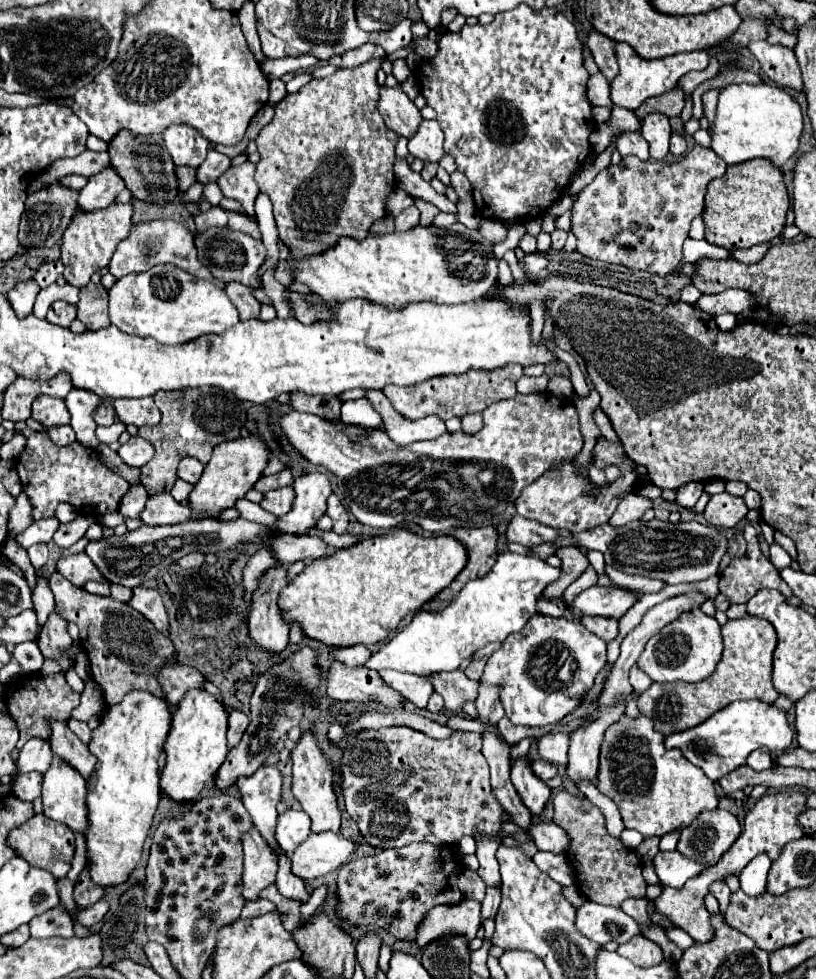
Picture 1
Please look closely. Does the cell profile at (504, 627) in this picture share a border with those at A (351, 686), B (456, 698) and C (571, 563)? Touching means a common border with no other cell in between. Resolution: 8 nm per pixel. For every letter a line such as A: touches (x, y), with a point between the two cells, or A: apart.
A: touches (370, 668)
B: touches (442, 671)
C: touches (553, 581)

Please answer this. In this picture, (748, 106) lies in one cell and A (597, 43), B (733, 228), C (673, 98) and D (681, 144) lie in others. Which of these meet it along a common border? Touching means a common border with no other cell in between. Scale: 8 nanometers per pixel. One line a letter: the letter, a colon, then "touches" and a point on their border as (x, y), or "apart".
A: apart
B: touches (756, 158)
C: apart
D: apart

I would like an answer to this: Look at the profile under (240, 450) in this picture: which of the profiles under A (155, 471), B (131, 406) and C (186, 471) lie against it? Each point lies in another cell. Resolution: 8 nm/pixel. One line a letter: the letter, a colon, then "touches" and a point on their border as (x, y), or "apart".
A: touches (218, 445)
B: apart
C: touches (200, 476)

